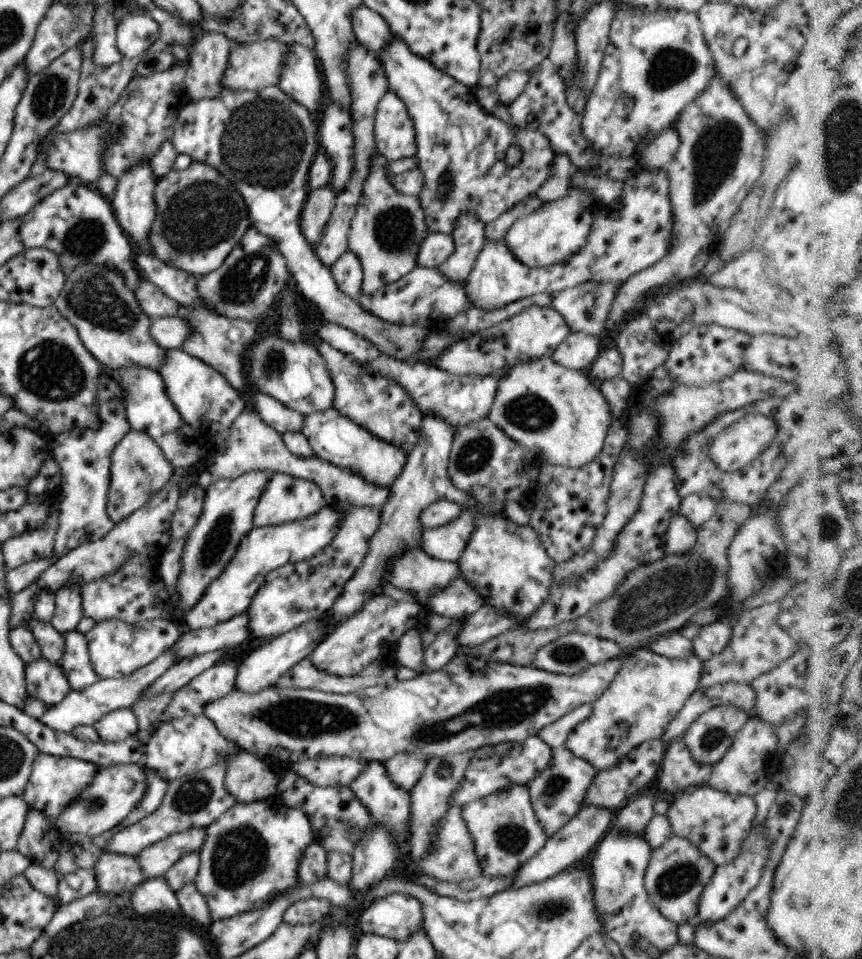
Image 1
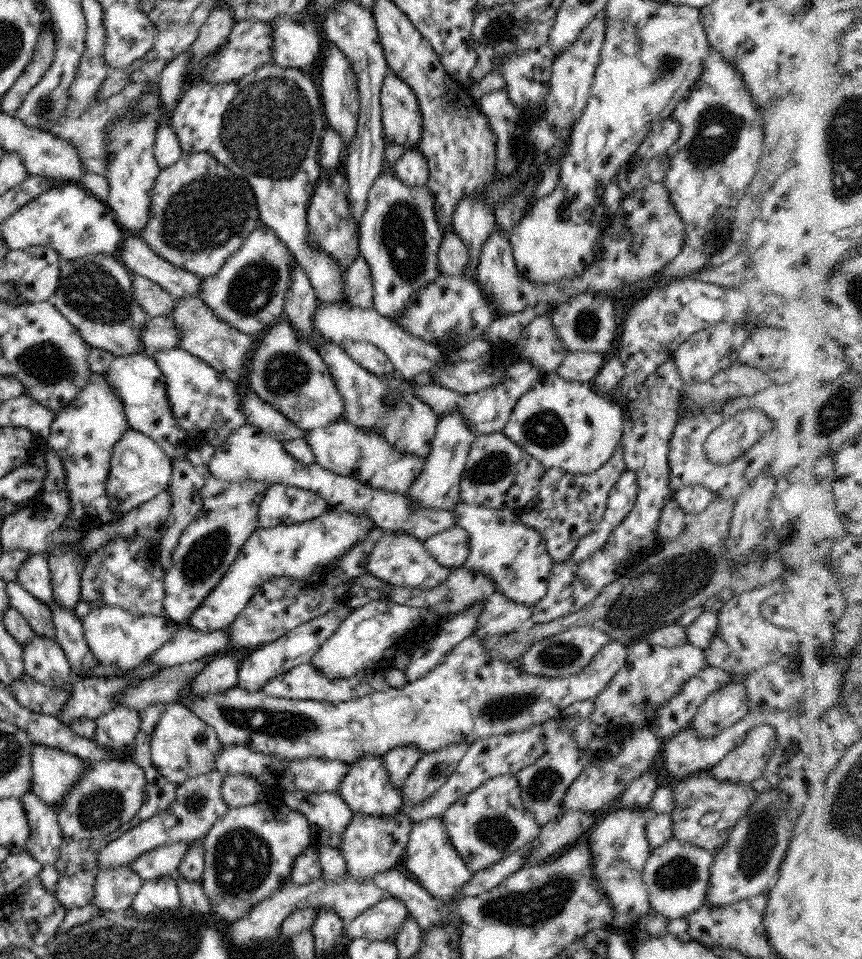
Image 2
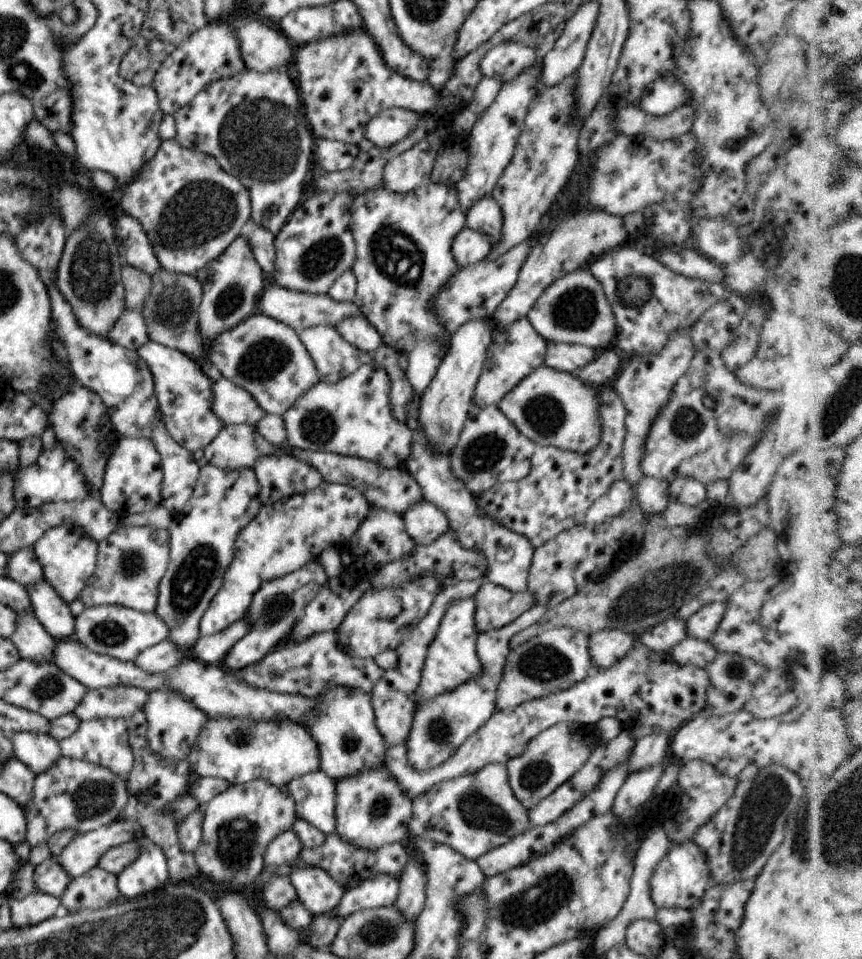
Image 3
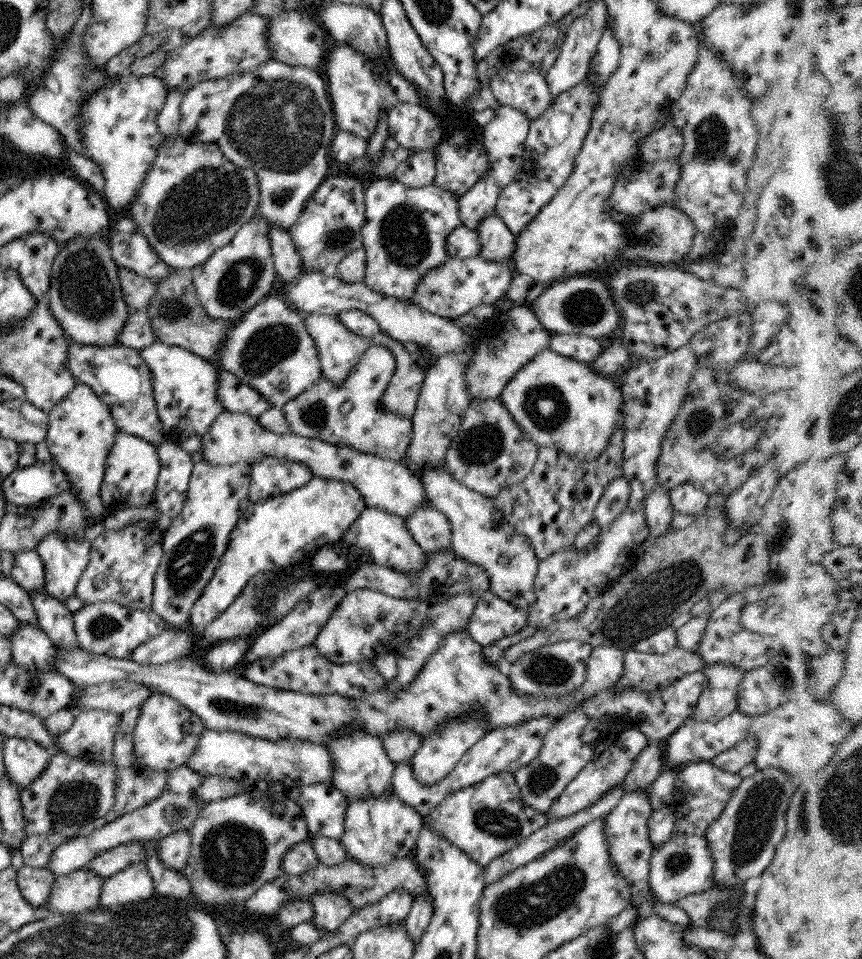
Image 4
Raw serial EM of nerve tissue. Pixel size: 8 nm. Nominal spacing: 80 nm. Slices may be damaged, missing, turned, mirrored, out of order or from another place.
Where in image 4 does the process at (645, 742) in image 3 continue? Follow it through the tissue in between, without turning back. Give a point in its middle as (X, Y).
(648, 768)

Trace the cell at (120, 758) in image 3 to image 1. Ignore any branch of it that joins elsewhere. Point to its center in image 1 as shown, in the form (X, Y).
(121, 725)

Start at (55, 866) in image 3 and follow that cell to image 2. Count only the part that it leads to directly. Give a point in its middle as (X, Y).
(74, 892)

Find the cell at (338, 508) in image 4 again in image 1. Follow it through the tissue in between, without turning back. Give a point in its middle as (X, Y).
(265, 549)

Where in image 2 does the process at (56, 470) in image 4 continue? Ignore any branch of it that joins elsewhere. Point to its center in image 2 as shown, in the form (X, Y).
(18, 486)

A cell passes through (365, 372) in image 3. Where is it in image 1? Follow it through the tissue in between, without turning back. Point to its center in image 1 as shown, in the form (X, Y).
(335, 439)

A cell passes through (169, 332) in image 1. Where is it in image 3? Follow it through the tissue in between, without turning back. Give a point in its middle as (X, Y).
(130, 331)

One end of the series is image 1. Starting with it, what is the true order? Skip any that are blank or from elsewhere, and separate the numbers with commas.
1, 2, 4, 3

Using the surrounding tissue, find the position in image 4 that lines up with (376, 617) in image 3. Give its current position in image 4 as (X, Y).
(369, 617)

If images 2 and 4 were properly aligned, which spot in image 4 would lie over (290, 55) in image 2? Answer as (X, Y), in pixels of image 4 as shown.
(304, 61)

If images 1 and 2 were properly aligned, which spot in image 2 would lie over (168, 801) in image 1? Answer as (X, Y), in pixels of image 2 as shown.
(174, 807)

